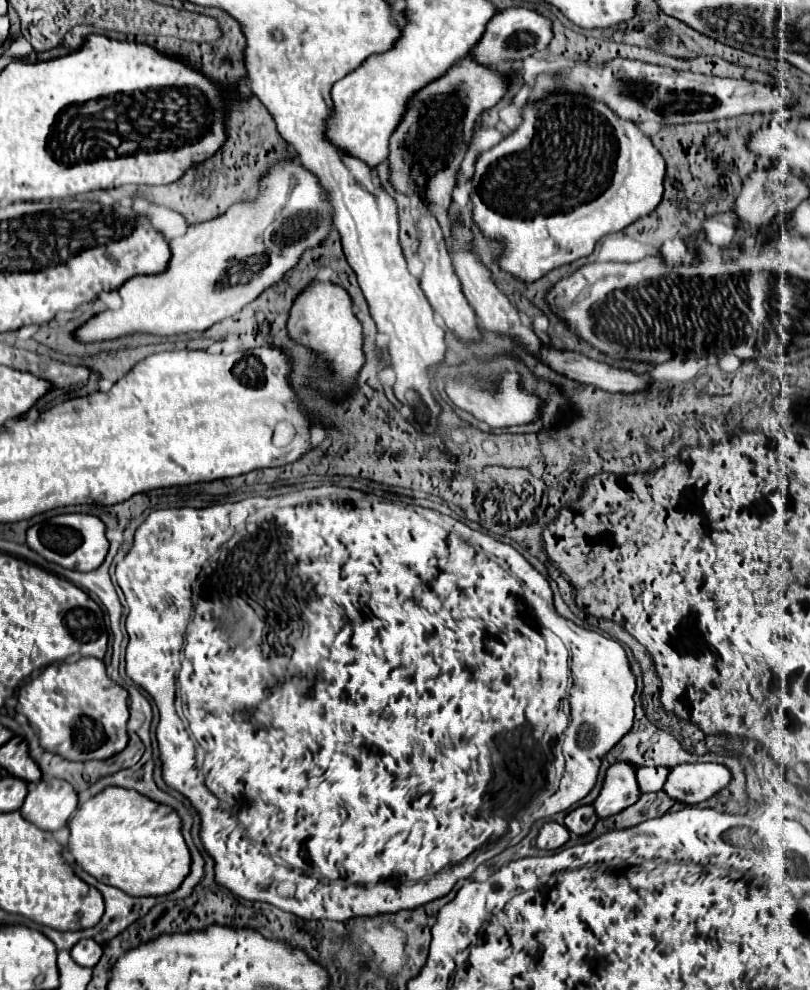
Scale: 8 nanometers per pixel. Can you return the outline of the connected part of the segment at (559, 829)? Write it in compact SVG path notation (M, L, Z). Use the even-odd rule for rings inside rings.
M547 821L541 827L541 831L535 839L535 845L539 849L559 849L567 839L569 839L569 831L563 825L559 825L555 821Z

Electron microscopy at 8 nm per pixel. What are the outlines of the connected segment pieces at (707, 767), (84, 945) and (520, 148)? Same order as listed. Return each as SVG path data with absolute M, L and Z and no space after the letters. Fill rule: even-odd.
M693 763L677 765L667 781L663 791L685 805L695 805L707 801L717 791L725 789L731 781L731 771L717 763Z
M81 939L73 949L71 949L71 957L77 965L81 967L95 967L97 961L101 959L103 951L101 945L97 945L93 939Z
M547 95L545 99L525 103L521 107L521 123L519 123L519 127L511 135L507 135L499 145L495 145L491 151L485 151L485 153L481 153L477 157L477 161L475 161L475 173L469 179L469 185L471 185L471 191L469 191L471 219L473 219L473 223L479 227L479 231L487 239L501 243L503 249L501 249L501 253L497 257L499 269L505 271L505 273L509 273L517 281L531 283L531 281L537 281L547 271L551 271L551 269L555 269L559 265L565 265L565 263L571 263L575 259L591 255L595 243L601 237L617 233L623 227L627 227L629 223L635 223L637 219L649 215L661 203L665 171L667 171L665 159L653 147L649 135L641 133L641 129L639 129L637 123L617 117L613 111L609 111L609 107L605 107L605 103L597 103L593 99L585 99L585 95L581 95L581 97L577 97L577 95Z

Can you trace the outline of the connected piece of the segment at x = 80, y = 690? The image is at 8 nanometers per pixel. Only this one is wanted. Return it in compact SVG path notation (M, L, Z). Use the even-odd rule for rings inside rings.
M83 657L75 663L49 665L39 677L19 689L17 713L23 713L31 727L39 731L45 751L53 751L69 761L107 759L127 745L129 693L107 677L105 663L95 657ZM103 755L103 757L89 757Z

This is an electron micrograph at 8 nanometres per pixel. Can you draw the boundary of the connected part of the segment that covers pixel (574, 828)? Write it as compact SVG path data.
M591 805L577 807L565 817L565 827L575 835L587 835L595 823L597 823L597 815Z

